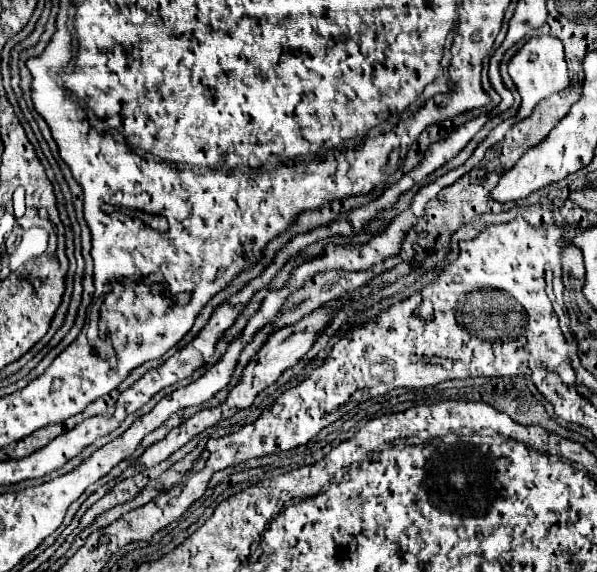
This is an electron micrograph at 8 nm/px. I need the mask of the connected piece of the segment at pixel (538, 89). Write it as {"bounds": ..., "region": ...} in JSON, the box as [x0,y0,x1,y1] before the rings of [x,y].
{"bounds":[509,34,571,120],"region":[[[551,34],[533,36],[509,62],[509,74],[521,94],[521,108],[517,112],[517,120],[523,120],[531,114],[531,110],[545,98],[549,98],[553,92],[561,92],[571,84],[569,72],[567,72],[567,60],[563,52],[563,44],[559,38]]]}

